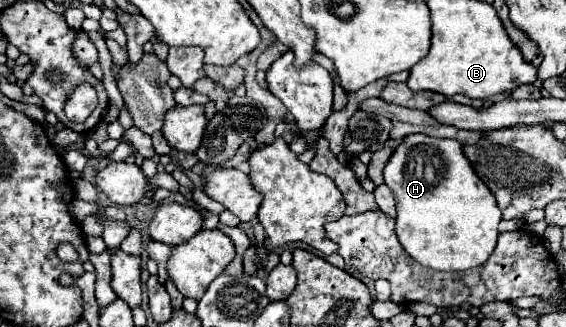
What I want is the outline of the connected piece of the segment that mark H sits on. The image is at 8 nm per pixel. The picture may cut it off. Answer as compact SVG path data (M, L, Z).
M407 135L383 169L385 185L397 201L397 239L423 267L467 271L483 265L495 249L501 211L493 193L475 175L457 139Z

